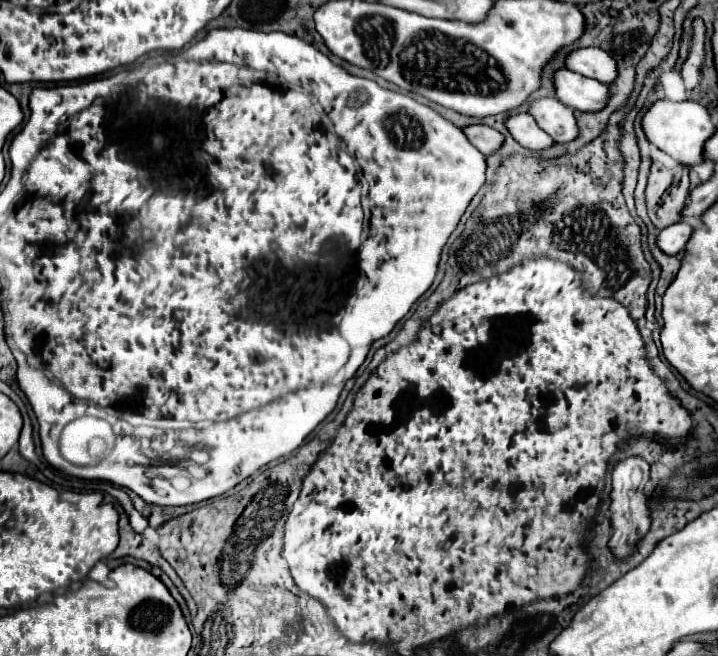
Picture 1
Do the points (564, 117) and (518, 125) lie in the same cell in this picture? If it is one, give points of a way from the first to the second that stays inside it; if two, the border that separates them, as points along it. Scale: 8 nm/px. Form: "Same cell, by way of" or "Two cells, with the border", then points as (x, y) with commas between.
Two cells, with the border (529, 112), (536, 119), (537, 125), (540, 126), (542, 130), (545, 130), (545, 133), (550, 134), (550, 136), (557, 143)

